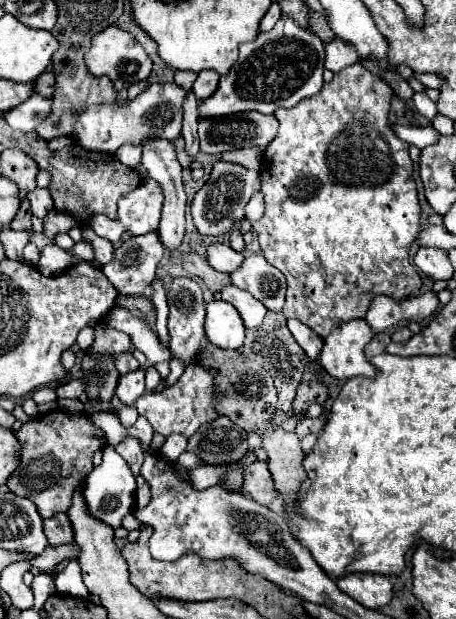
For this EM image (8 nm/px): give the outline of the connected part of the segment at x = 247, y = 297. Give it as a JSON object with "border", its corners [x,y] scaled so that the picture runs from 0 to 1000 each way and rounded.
{"border":[[[520,462],[489,465],[485,468],[485,481],[520,498],[520,504],[533,514],[537,530],[564,530],[577,520],[581,507],[586,507],[586,498],[568,485],[559,485],[546,472],[524,468]]]}

